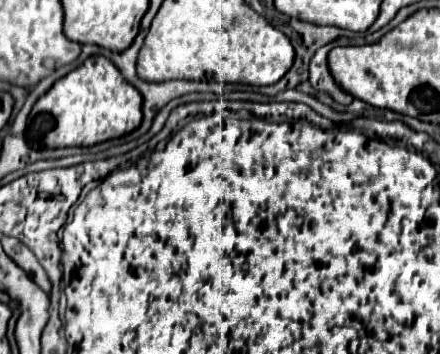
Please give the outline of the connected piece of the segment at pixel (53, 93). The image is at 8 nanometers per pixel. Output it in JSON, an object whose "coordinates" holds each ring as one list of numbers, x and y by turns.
{"coordinates":[[89,57,83,65,61,77,31,109,25,139,31,149,91,147,119,139,139,127,143,97,127,85,115,65,105,57]]}

